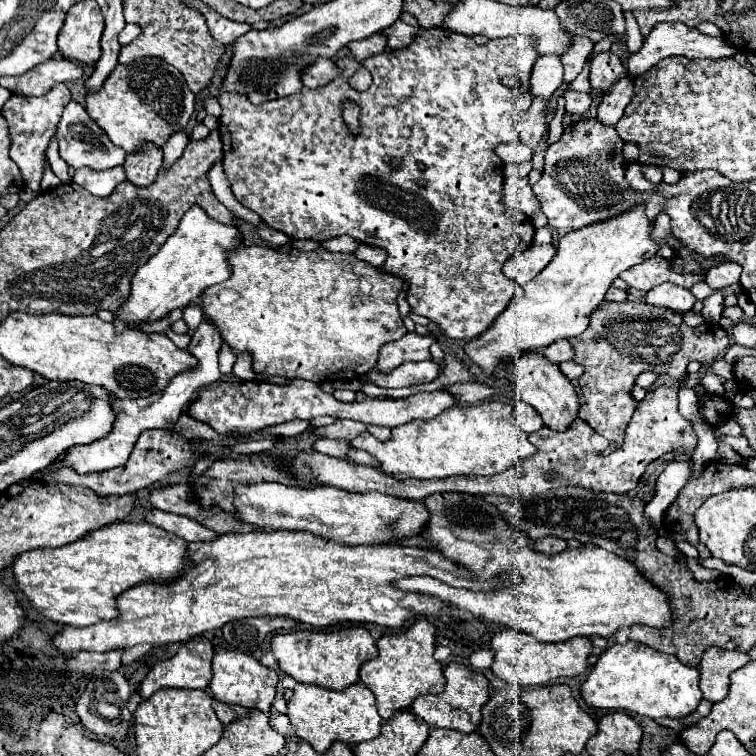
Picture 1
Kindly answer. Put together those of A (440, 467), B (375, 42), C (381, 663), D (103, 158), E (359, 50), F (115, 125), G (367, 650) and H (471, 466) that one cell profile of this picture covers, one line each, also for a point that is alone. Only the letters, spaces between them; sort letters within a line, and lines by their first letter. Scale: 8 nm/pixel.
A H
B E
C
D
F
G

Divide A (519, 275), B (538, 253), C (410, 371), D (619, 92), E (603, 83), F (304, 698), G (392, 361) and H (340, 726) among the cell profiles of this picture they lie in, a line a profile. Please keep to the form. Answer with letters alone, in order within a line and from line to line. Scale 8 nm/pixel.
A B
C
D
E
F H
G

